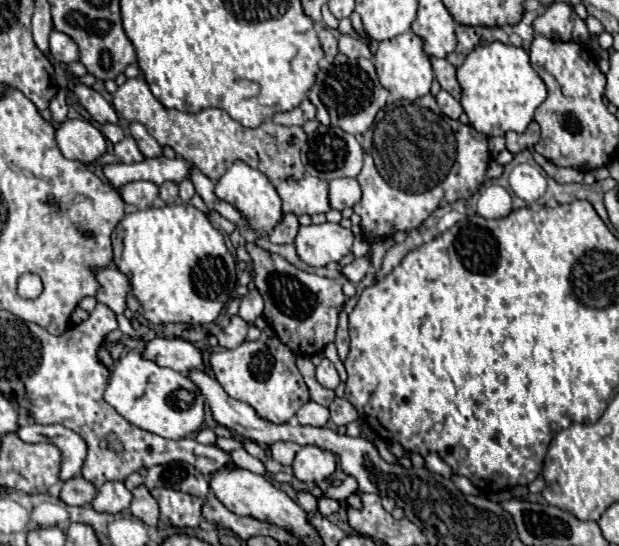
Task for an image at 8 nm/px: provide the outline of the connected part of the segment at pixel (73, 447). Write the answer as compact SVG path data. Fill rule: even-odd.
M27 424L17 430L17 436L23 442L55 444L63 452L63 464L61 464L61 480L63 482L75 478L81 472L85 456L87 456L87 444L77 432L73 432L61 424L51 424L51 426Z

